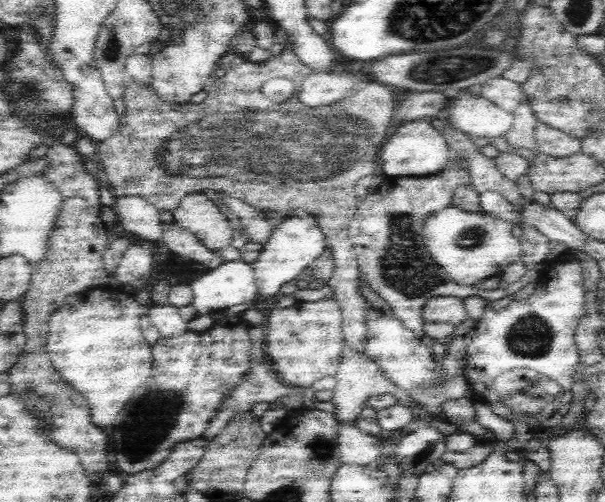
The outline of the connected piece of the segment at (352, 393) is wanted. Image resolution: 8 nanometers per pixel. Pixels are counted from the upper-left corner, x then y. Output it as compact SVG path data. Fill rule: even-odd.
M344 345L342 357L340 357L340 365L334 376L336 378L336 385L333 389L331 402L334 404L334 408L336 408L336 413L333 415L338 421L338 427L355 426L363 408L366 408L369 403L368 399L380 394L392 394L398 399L398 405L410 408L412 413L414 413L414 419L418 420L418 425L435 427L436 421L432 419L432 416L421 408L419 403L414 402L411 396L408 396L399 387L390 383L386 376L383 375L382 370L373 362L373 359L367 356L367 352L358 353L351 349L351 347Z

